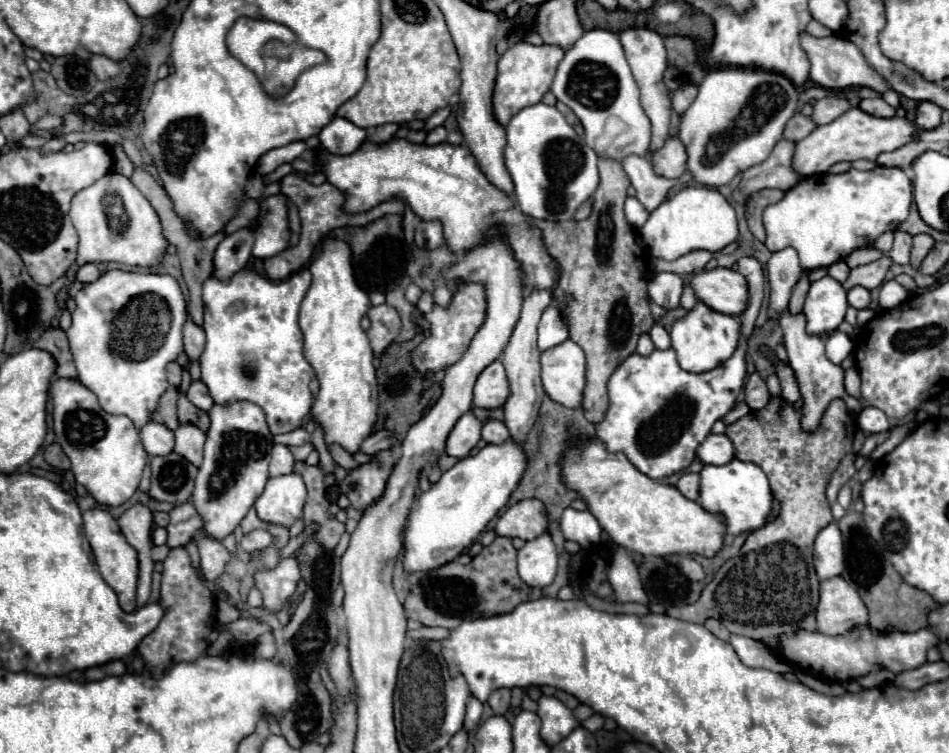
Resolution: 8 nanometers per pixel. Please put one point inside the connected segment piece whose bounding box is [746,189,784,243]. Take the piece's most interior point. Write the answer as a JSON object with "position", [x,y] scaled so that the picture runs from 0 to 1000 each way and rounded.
{"position":[797,270]}

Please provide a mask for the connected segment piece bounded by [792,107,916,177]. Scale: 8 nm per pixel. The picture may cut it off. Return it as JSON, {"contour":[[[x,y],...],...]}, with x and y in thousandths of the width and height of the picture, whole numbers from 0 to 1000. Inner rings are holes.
{"contour":[[[900,142],[887,150],[877,163],[860,169],[851,182],[841,187],[835,208],[835,224],[845,235],[854,235],[854,232],[870,230],[883,214],[902,214],[902,211],[923,214],[927,203],[950,195],[963,179],[965,179],[965,169],[957,158],[948,158],[948,155],[927,158]]]}

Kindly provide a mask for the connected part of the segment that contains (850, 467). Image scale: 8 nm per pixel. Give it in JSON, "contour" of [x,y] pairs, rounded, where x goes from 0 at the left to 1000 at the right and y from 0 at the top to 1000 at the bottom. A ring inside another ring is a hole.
{"contour":[[[896,602],[896,604],[883,618],[883,623],[877,628],[877,636],[875,636],[872,649],[870,649],[870,663],[872,663],[875,671],[881,668],[881,655],[883,655],[883,649],[902,628],[898,607],[900,607],[900,602]]]}

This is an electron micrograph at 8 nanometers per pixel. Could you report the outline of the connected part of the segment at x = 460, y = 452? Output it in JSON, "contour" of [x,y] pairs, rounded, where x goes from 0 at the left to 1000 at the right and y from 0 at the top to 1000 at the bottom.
{"contour":[[[489,548],[483,562],[476,567],[472,583],[470,583],[470,602],[481,607],[481,610],[489,610],[495,604],[495,599],[504,591],[506,586],[506,572],[508,572],[508,562],[497,551],[497,548]]]}

